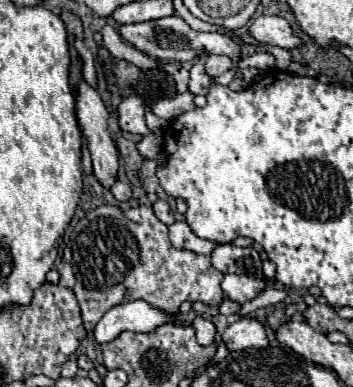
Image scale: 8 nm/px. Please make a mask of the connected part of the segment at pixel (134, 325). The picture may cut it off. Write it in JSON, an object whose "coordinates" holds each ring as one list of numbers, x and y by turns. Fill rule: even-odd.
{"coordinates":[[143,300,113,306,95,326,95,340,99,344,115,340,121,332,151,332,169,322,169,316]]}

